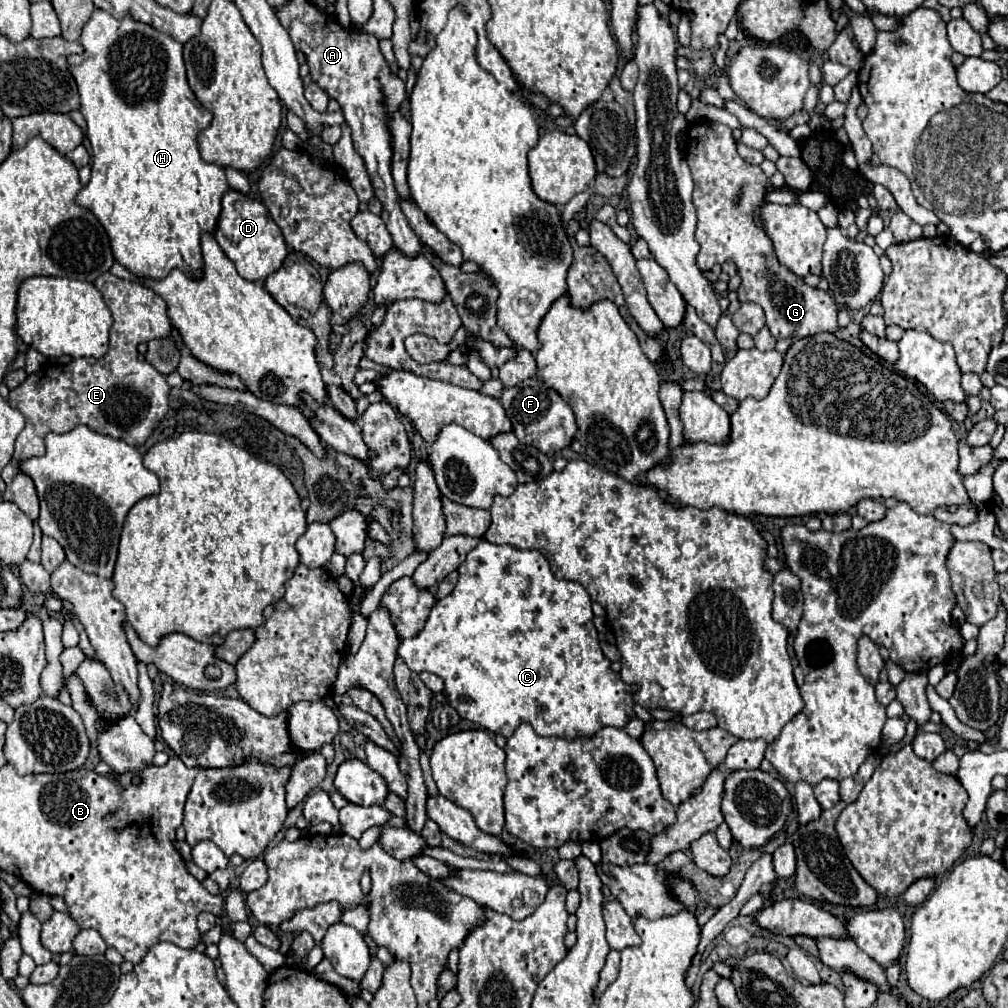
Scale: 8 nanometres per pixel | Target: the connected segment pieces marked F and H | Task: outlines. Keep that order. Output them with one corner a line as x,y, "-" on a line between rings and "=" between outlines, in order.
530,377
516,387
504,389
500,403
506,409
506,415
510,417
512,425
514,425
514,435
522,443
536,447
538,451
546,453
548,457
554,457
564,447
568,447
578,431
570,405
566,401
562,401
562,397
558,393
554,393
554,389
546,387
538,377
=
96,9
92,13
90,21
84,25
82,35
80,35
80,43
84,47
84,53
82,55
70,55
68,57
68,69
74,75
76,85
78,85
80,113
84,115
84,119
88,123
88,139
90,139
90,145
92,145
94,159
92,159
92,179
78,193
76,203
86,207
86,209
90,209
96,215
96,219
102,223
102,227
106,229
106,233
110,237
110,247
112,247
114,259
120,265
124,265
132,275
160,281
160,279
168,277
168,273
172,269
180,269
190,279
200,281
204,277
204,261
202,261
200,237
202,237
202,233
214,233
216,223
218,223
218,215
222,211
220,199
228,191
228,183
226,183
224,169
214,165
214,163
206,163
198,153
198,135
200,135
200,131
204,131
212,123
212,113
206,107
200,105
200,101
196,99
196,95
188,87
186,67
184,67
184,59
182,59
182,43
174,41
170,35
164,35
164,33
156,31
150,25
136,23
132,17
124,17
124,19
118,21
118,19
114,19
110,13
106,13
102,9

